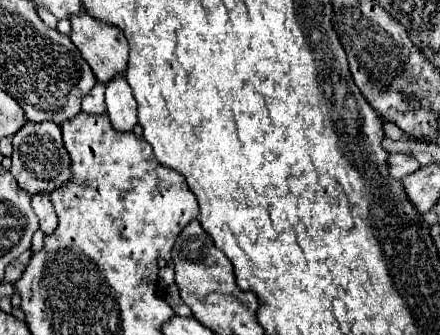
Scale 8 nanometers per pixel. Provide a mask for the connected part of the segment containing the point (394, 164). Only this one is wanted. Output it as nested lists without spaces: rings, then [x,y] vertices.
[[[389,154],[387,158],[387,168],[389,168],[389,176],[395,180],[401,180],[407,174],[413,174],[417,170],[417,158],[411,154]]]

